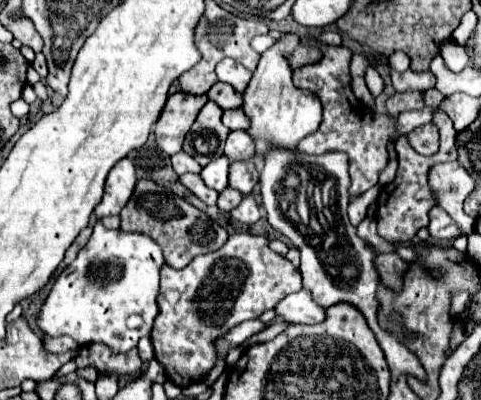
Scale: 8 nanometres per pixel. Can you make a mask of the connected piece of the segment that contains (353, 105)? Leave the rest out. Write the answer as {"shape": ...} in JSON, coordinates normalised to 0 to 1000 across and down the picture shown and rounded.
{"shape":[[[632,95],[632,110],[657,110],[661,120],[674,125],[674,145],[661,160],[632,165],[620,180],[611,180],[611,210],[620,220],[640,220],[657,230],[657,240],[669,255],[674,270],[674,300],[665,320],[636,340],[624,360],[620,375],[636,385],[678,385],[678,380],[719,380],[728,395],[728,490],[748,490],[765,470],[773,470],[786,455],[790,425],[807,405],[807,355],[840,340],[844,330],[898,305],[902,270],[881,265],[877,275],[852,275],[852,280],[832,280],[823,295],[811,285],[786,285],[778,275],[757,275],[757,265],[740,250],[740,240],[728,225],[728,125],[715,115],[674,115],[653,100]]]}

